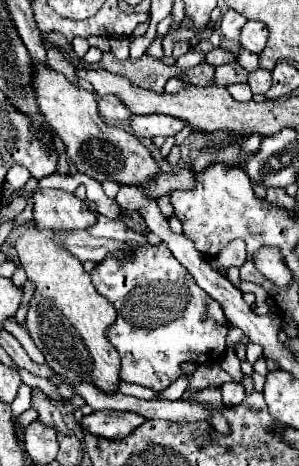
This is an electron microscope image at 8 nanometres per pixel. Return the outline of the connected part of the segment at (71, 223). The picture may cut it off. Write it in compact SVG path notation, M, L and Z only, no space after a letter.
M37 189L33 193L33 219L39 229L85 229L95 223L95 213L73 193Z

